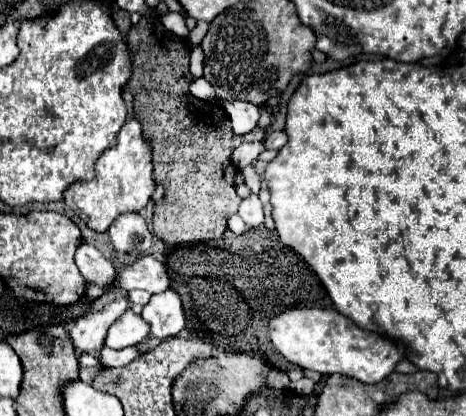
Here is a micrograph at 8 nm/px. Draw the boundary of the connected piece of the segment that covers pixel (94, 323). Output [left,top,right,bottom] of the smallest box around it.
[69,299,129,355]

